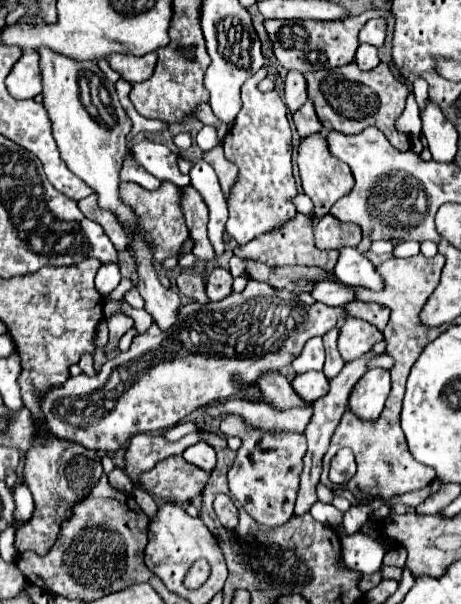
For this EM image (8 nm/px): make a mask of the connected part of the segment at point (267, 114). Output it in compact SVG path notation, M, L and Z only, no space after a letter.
M262 67L252 79L242 85L242 111L236 115L236 121L228 135L222 141L224 157L240 167L238 183L232 189L228 199L230 219L226 231L244 245L264 233L282 225L284 221L296 215L290 197L296 195L296 183L292 177L292 131L286 117L286 105L276 91L262 93L258 83L268 75L268 67Z

